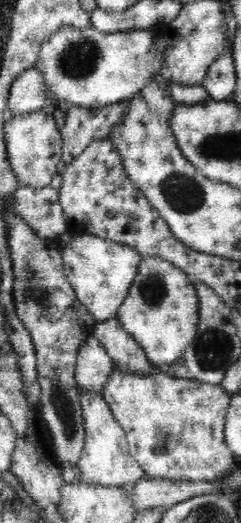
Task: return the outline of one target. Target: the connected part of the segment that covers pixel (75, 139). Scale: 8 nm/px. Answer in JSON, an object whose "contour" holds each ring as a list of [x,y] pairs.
{"contour":[[[129,101],[102,108],[86,108],[74,104],[68,110],[60,110],[55,106],[52,113],[63,138],[61,160],[68,165],[76,160],[91,142],[108,138],[112,129],[127,113],[128,105]]]}

